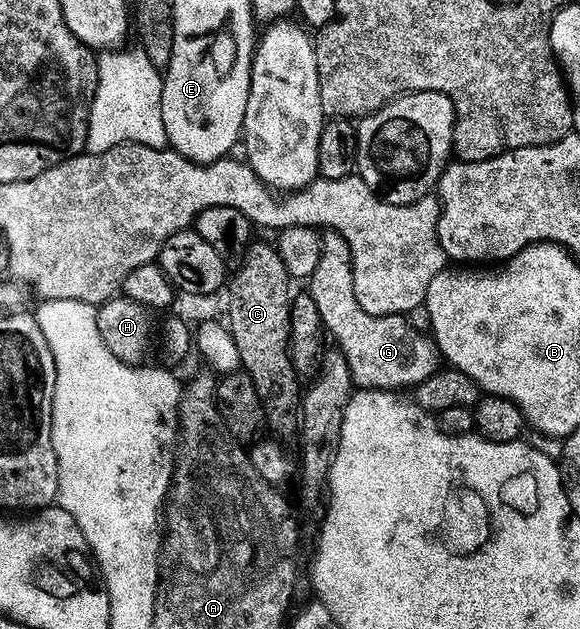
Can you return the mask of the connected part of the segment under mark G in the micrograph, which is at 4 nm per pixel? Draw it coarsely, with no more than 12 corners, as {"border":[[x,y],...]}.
{"border":[[320,239],[306,282],[353,387],[403,391],[441,369],[403,314],[354,296],[350,244]]}

